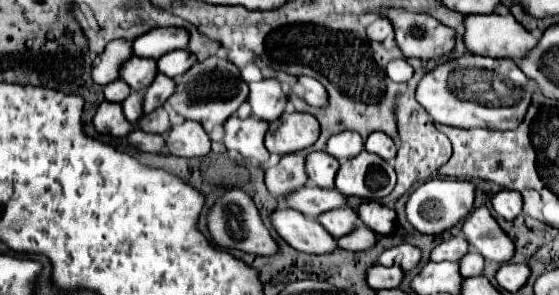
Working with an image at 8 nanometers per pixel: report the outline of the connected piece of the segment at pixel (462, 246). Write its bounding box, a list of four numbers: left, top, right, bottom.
[431,236,467,262]

